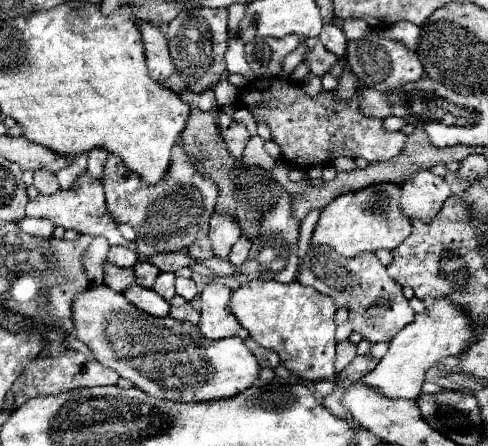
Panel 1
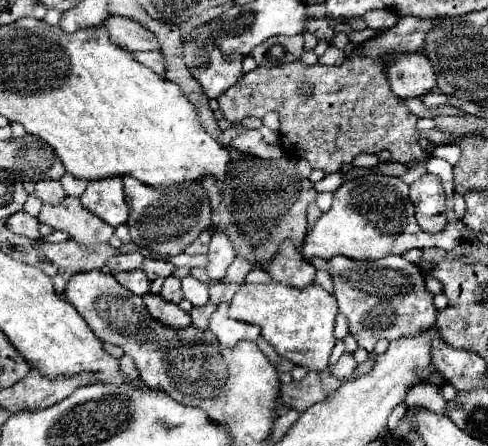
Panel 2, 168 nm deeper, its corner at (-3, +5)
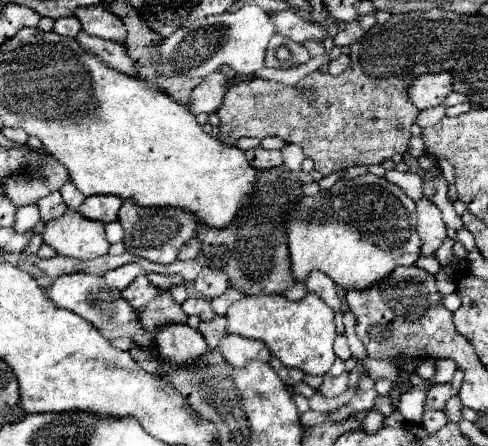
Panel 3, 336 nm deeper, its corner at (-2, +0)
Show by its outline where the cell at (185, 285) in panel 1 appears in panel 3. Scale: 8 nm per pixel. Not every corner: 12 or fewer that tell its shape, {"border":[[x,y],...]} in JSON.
{"border":[[187,298],[181,308],[187,316],[205,322],[215,318],[211,302]]}

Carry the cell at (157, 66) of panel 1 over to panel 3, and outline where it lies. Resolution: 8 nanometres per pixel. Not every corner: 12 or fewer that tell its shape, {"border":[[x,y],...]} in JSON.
{"border":[[103,4],[79,8],[75,18],[91,36],[125,38],[123,22]]}

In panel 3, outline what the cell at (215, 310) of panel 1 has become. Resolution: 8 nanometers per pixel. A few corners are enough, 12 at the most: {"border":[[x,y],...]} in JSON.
{"border":[[223,336],[217,350],[233,368],[269,362],[261,340]]}

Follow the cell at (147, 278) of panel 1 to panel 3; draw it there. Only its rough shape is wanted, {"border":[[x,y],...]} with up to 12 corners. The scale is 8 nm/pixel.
{"border":[[149,274],[151,284],[169,290],[185,284],[183,278],[167,274]]}

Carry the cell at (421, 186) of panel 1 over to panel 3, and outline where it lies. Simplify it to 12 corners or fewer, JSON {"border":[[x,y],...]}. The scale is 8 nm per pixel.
{"border":[[419,200],[419,256],[433,256],[447,238],[441,212],[431,200]]}

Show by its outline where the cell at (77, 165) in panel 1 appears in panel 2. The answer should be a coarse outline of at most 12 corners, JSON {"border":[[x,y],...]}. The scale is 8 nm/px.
{"border":[[68,173],[60,183],[66,195],[80,197],[86,189],[84,179],[76,179]]}

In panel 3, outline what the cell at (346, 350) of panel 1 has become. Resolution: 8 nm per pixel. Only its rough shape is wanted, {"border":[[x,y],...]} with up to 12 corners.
{"border":[[325,374],[319,388],[325,398],[335,398],[347,388],[349,374]]}

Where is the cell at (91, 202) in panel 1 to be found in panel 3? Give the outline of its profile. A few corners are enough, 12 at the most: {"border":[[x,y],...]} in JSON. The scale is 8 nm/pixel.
{"border":[[71,208],[47,222],[57,254],[99,258],[110,247],[103,224]]}

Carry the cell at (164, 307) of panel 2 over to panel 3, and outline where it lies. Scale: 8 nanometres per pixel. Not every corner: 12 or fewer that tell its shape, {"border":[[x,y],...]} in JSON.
{"border":[[185,324],[159,328],[161,358],[175,368],[209,350],[201,332]]}

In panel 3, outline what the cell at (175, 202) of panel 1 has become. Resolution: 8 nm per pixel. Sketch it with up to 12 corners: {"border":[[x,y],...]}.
{"border":[[125,200],[125,248],[171,264],[195,236],[181,208],[139,208]]}

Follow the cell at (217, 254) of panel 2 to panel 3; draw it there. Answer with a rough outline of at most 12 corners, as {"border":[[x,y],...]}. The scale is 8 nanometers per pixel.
{"border":[[203,268],[193,282],[197,294],[219,298],[229,280],[225,272]]}

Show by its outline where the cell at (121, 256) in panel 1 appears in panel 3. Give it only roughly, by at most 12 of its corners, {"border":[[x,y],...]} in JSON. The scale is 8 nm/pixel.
{"border":[[139,264],[119,266],[103,276],[111,290],[127,288],[139,274]]}

